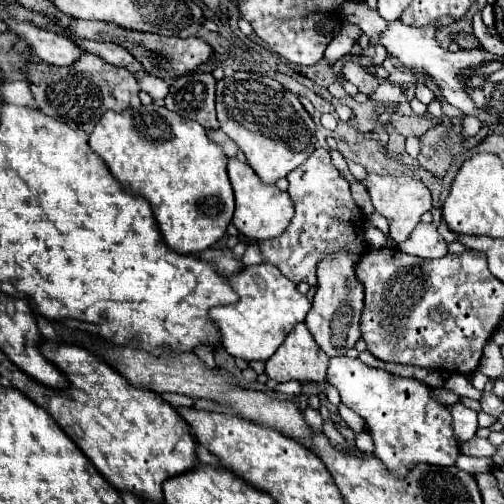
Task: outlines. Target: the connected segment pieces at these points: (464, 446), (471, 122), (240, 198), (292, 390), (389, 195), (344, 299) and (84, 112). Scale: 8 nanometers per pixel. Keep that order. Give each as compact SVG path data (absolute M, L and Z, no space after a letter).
M473 437L467 443L459 443L461 453L465 455L473 455L473 457L491 457L497 451L497 445L493 445L489 439L481 439L481 437Z
M471 115L463 117L463 137L473 137L479 129L481 129L481 121L479 119L475 119Z
M229 159L229 179L235 191L235 215L233 215L233 225L247 237L263 241L263 239L273 239L279 237L287 225L293 219L293 201L289 199L289 193L279 191L275 185L267 185L259 181L255 171L241 163L239 159Z
M287 381L287 383L279 383L277 393L283 393L283 395L289 395L289 397L297 397L301 395L301 383L299 381Z
M367 173L361 183L367 187L375 211L381 213L387 219L387 223L389 223L389 235L397 243L401 243L403 239L407 239L411 235L413 227L419 223L421 215L431 209L431 193L429 193L429 189L421 181L417 181L413 177L407 177L407 175L389 177L389 175Z
M339 251L331 259L325 259L319 263L317 275L319 275L319 285L317 285L313 305L307 313L305 325L311 331L311 335L315 337L317 345L329 357L345 355L345 351L349 351L361 339L359 319L361 319L361 311L363 311L363 285L355 277L353 255L347 251Z
M83 53L79 63L71 67L31 63L27 79L31 83L33 97L45 115L55 117L69 127L81 129L85 133L93 131L95 123L103 117L105 111L127 109L131 105L131 97L139 93L139 83L133 73L123 67L113 67L91 53Z

